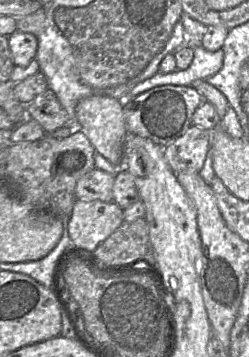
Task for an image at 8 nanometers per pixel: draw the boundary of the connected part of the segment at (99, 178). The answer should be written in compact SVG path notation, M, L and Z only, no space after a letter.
M94 168L77 181L76 197L84 201L112 202L114 181L114 175Z

